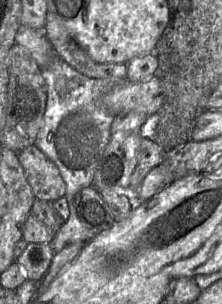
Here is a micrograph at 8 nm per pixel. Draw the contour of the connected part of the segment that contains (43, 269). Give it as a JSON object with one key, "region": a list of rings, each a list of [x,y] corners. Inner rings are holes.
{"region":[[[28,243],[23,253],[16,259],[27,280],[40,282],[46,274],[54,251],[49,243]]]}

